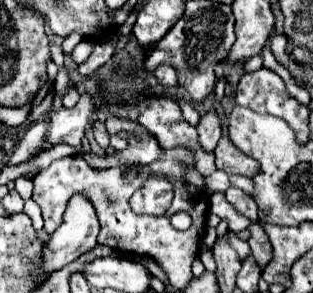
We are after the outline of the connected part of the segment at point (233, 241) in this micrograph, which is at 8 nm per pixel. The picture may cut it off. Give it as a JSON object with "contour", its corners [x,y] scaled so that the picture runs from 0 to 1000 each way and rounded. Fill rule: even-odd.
{"contour":[[[728,782],[722,802],[728,802],[728,823],[735,823],[735,843],[767,870],[767,884],[780,884],[786,870],[799,870],[799,843],[792,843],[792,829],[773,829],[748,788]]]}

